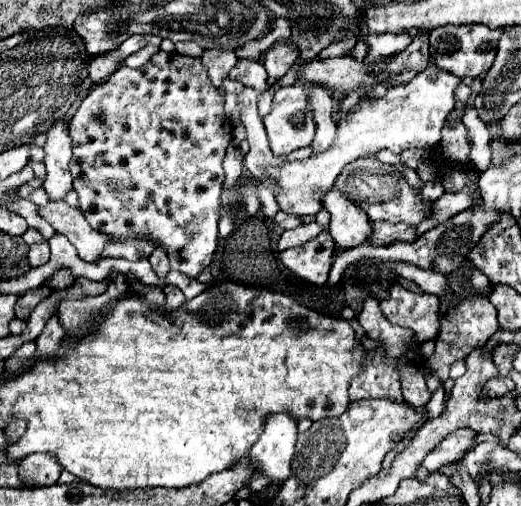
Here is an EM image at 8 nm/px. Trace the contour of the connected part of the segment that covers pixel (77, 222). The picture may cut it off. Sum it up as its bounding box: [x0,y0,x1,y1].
[40,202,110,262]

